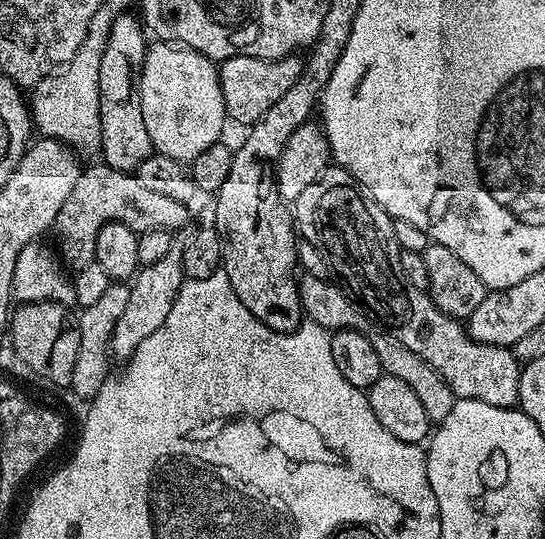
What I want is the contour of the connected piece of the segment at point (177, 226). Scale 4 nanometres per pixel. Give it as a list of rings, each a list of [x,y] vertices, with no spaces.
[[[105,164],[86,166],[76,180],[68,200],[64,200],[52,227],[52,235],[58,241],[56,250],[71,271],[77,272],[94,261],[96,236],[100,228],[109,222],[119,222],[139,234],[153,230],[179,232],[190,222],[191,207],[180,200],[171,200],[153,188],[144,188],[137,173],[117,170]]]

